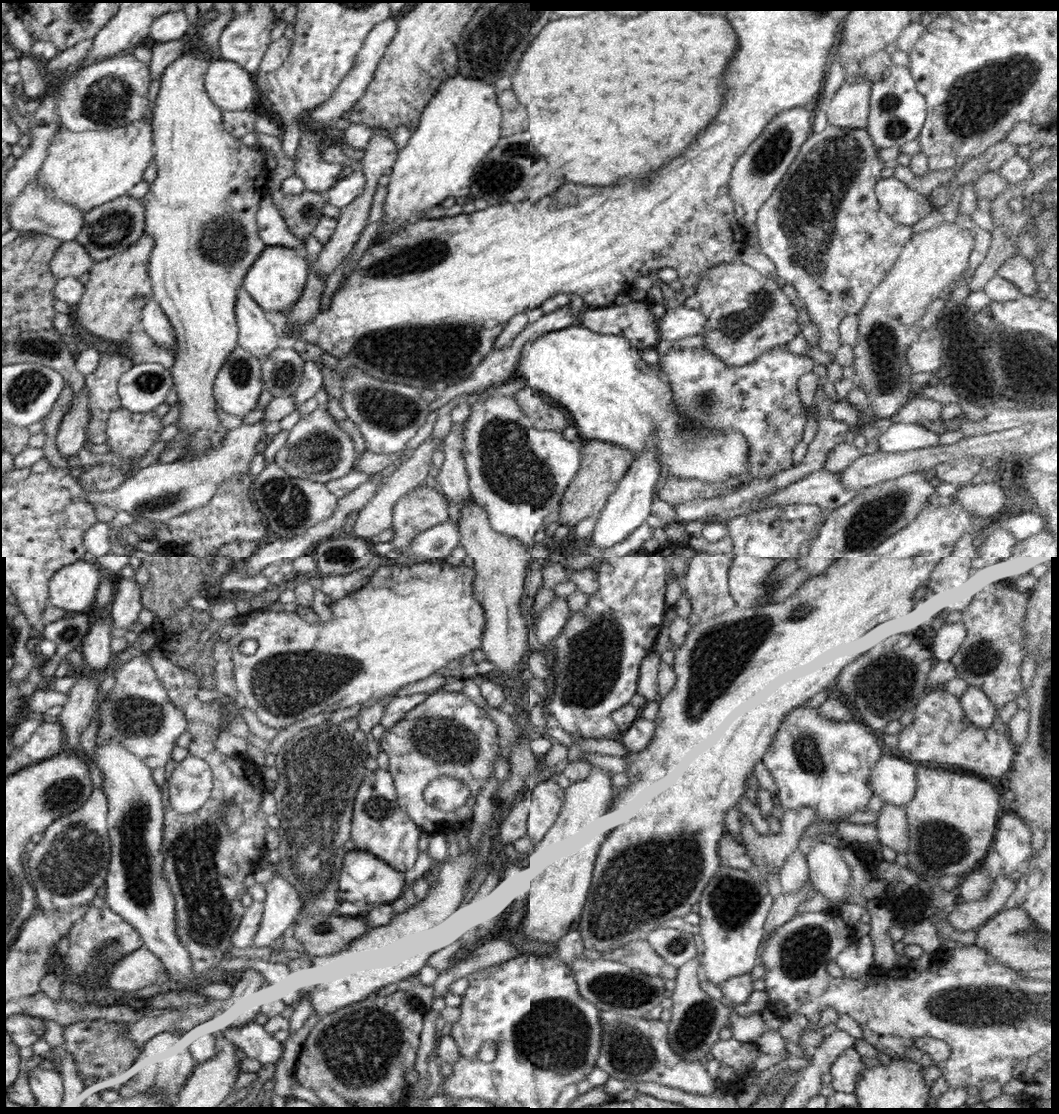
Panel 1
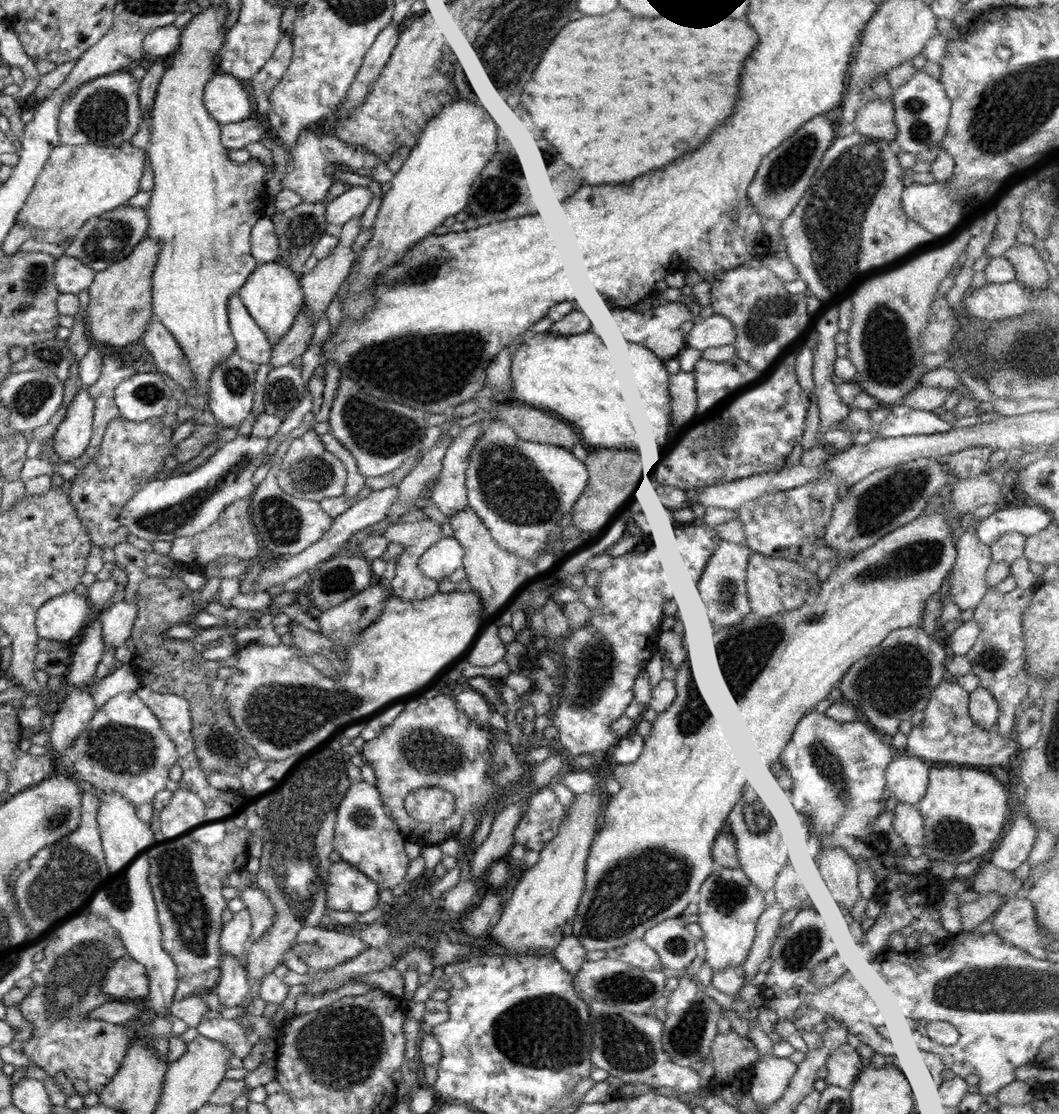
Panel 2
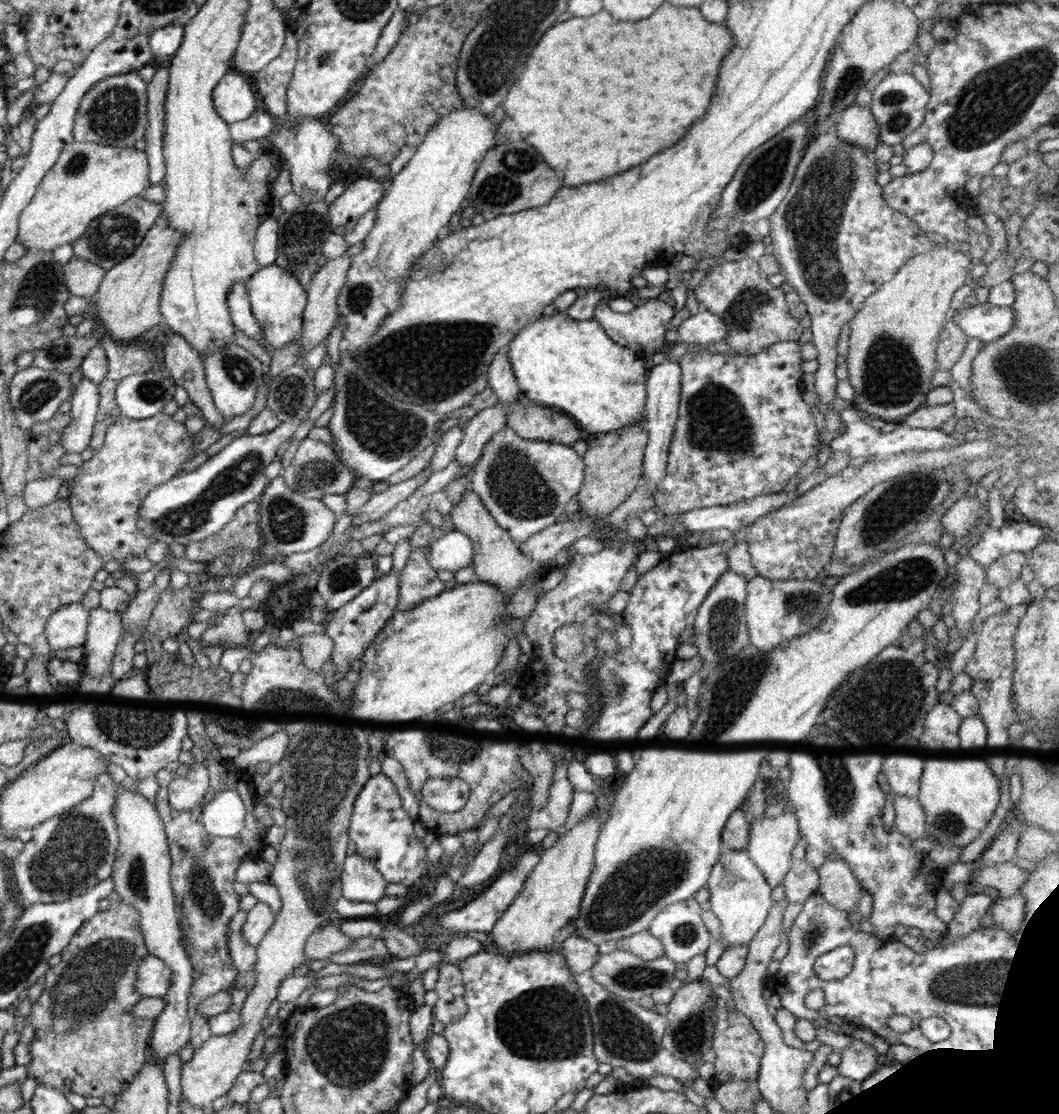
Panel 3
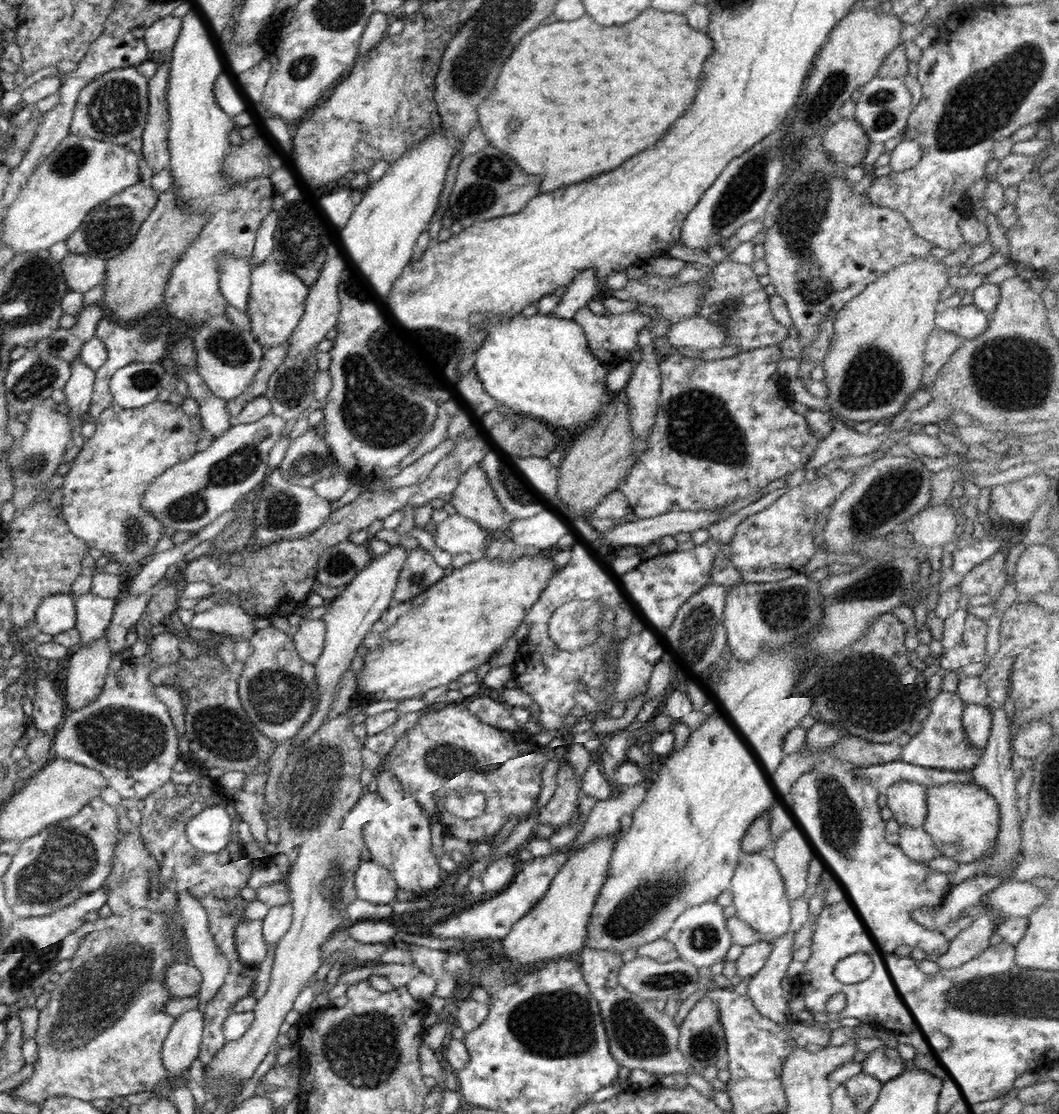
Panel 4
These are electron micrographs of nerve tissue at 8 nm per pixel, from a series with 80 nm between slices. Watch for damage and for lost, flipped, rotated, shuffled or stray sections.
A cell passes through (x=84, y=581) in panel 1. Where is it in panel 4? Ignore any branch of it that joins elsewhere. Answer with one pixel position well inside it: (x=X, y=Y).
(x=56, y=616)

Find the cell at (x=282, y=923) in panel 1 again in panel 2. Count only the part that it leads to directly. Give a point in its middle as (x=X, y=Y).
(x=260, y=908)

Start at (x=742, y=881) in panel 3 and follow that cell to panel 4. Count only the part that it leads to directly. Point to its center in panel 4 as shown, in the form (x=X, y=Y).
(x=759, y=894)

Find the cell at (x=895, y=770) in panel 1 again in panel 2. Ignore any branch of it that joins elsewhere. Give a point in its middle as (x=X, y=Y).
(x=908, y=777)

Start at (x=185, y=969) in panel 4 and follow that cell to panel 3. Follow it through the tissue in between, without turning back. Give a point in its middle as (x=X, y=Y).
(x=155, y=977)

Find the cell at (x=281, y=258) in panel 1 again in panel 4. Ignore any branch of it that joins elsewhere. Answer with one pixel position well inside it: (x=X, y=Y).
(x=278, y=298)

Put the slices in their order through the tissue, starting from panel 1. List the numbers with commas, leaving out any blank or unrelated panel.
1, 2, 3, 4

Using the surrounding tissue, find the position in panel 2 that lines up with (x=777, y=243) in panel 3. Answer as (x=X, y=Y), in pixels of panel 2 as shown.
(x=796, y=249)

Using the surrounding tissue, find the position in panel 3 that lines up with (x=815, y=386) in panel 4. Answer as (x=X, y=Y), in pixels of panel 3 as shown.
(x=833, y=384)

